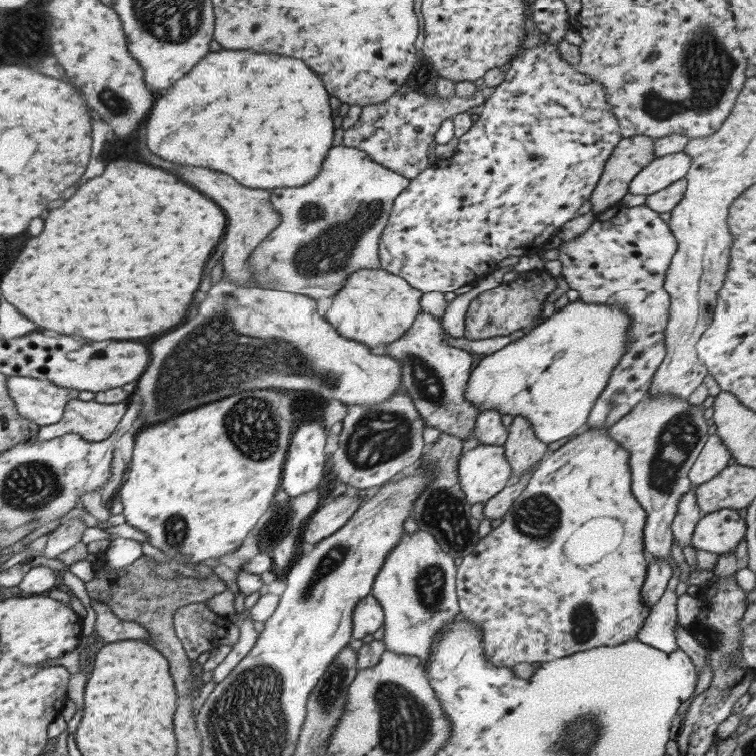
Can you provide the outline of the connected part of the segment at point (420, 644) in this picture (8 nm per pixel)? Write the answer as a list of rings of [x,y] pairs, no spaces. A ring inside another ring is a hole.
[[[420,528],[413,534],[404,532],[398,544],[387,555],[388,558],[374,579],[371,590],[371,595],[381,604],[385,614],[383,641],[387,650],[396,654],[420,657],[422,662],[427,664],[431,657],[432,641],[435,641],[435,638],[443,631],[447,622],[456,619],[456,615],[460,613],[455,587],[457,575],[455,559],[441,549],[431,532]]]

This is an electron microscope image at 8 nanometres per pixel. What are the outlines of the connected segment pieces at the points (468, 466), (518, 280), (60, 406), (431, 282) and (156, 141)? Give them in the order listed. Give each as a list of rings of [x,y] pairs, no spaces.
[[[475,444],[464,449],[458,459],[458,480],[470,506],[495,497],[507,484],[512,474],[503,446]]]
[[[532,270],[520,274],[511,282],[502,282],[493,290],[482,292],[467,309],[464,337],[484,340],[493,336],[508,336],[512,332],[536,325],[536,316],[544,310],[547,298],[557,287],[554,278],[546,270]]]
[[[21,376],[7,377],[7,389],[11,399],[15,402],[18,414],[22,418],[28,418],[28,421],[32,421],[38,427],[50,426],[60,422],[67,402],[78,397],[79,393],[76,389],[56,386],[48,379]]]
[[[544,41],[535,49],[526,49],[514,56],[510,60],[512,66],[505,73],[504,82],[495,87],[490,99],[484,103],[482,113],[474,118],[470,130],[459,138],[454,154],[439,164],[431,164],[416,178],[411,179],[409,185],[395,198],[388,222],[379,240],[379,259],[382,269],[403,278],[409,286],[422,293],[459,293],[492,273],[500,260],[508,256],[520,257],[536,252],[557,234],[563,224],[578,216],[578,208],[591,197],[603,173],[605,162],[611,157],[612,151],[622,138],[618,121],[607,103],[604,87],[592,81],[587,74],[576,70],[574,64],[562,59],[556,45]]]
[[[222,49],[220,52],[210,52],[208,56],[202,58],[202,62],[196,68],[192,68],[184,78],[180,78],[180,82],[176,82],[170,92],[166,92],[164,96],[160,96],[156,100],[156,104],[152,106],[152,112],[147,116],[146,146],[150,144],[150,150],[168,162],[192,164],[192,166],[218,170],[218,172],[224,172],[224,174],[236,178],[242,186],[248,186],[248,188],[262,188],[262,190],[271,191],[272,189],[304,186],[319,173],[322,162],[327,157],[326,152],[333,147],[332,138],[334,138],[335,130],[333,118],[336,112],[328,104],[329,97],[322,80],[304,62],[300,62],[296,58],[286,58],[286,56],[280,56],[274,52],[255,53],[250,50]]]

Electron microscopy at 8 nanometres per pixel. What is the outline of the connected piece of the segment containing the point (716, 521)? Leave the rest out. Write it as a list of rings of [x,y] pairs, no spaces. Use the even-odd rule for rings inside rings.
[[[722,509],[703,515],[695,526],[691,546],[698,550],[726,554],[745,538],[747,522],[736,509]]]

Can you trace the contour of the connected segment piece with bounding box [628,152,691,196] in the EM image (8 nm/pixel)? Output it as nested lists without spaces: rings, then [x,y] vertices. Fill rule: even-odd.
[[[685,152],[655,158],[632,179],[628,193],[650,196],[670,186],[674,181],[685,178],[690,161]]]

